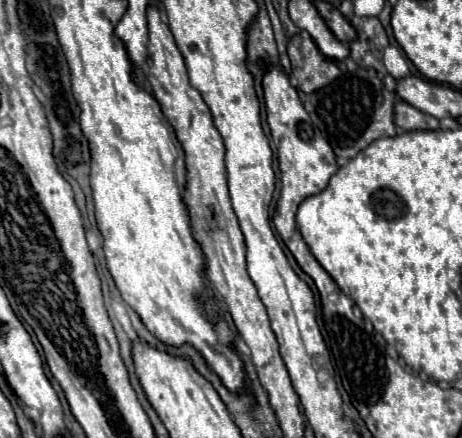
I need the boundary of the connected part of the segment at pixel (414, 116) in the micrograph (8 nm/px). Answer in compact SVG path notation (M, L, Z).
M399 102L395 106L395 124L399 128L403 128L405 132L411 130L439 130L439 120L419 112L417 108L413 108L407 102Z

